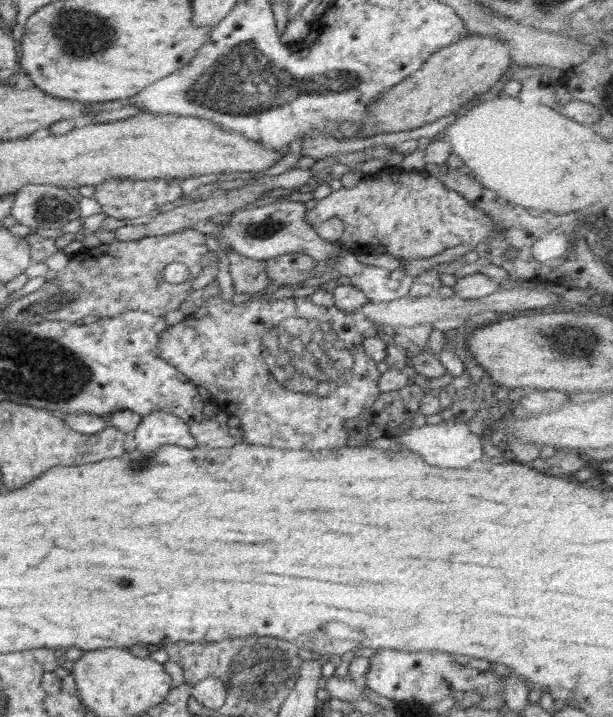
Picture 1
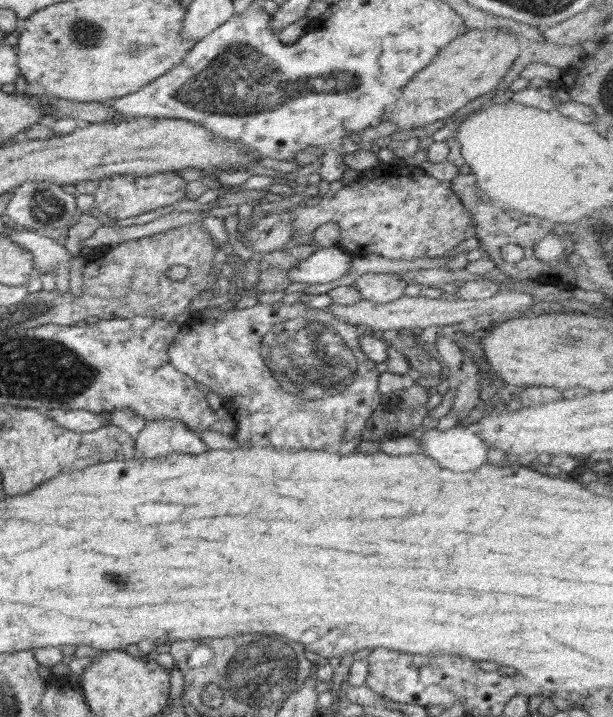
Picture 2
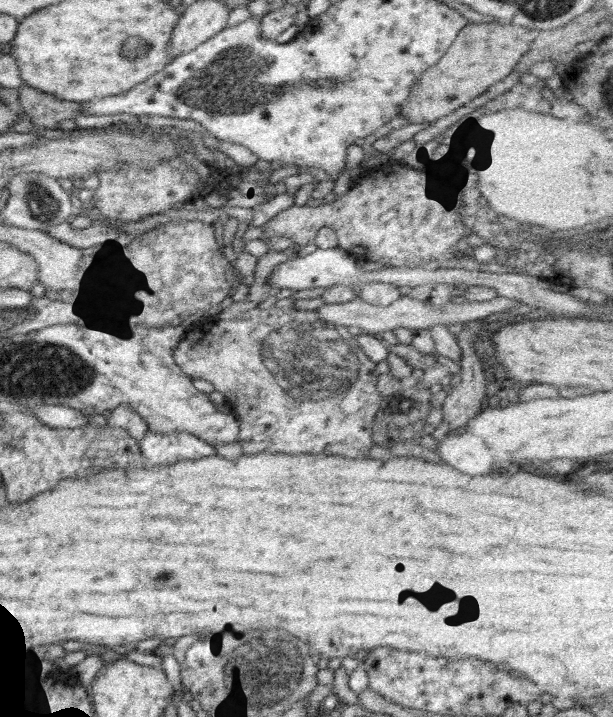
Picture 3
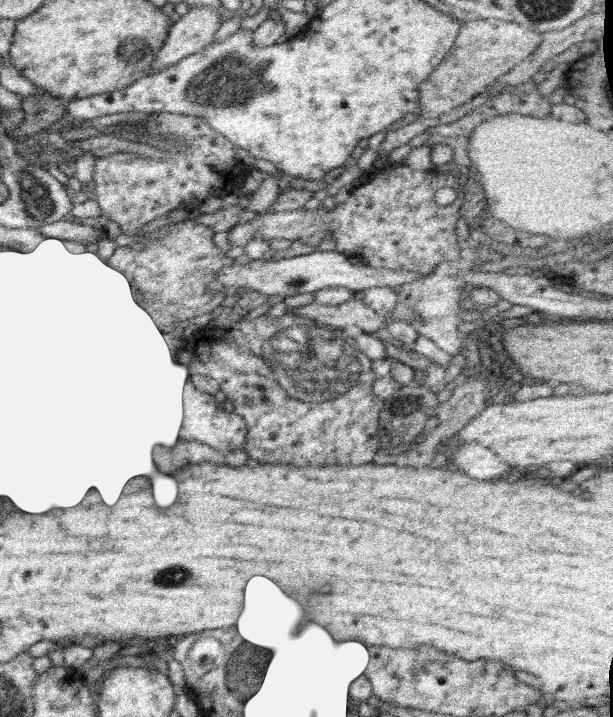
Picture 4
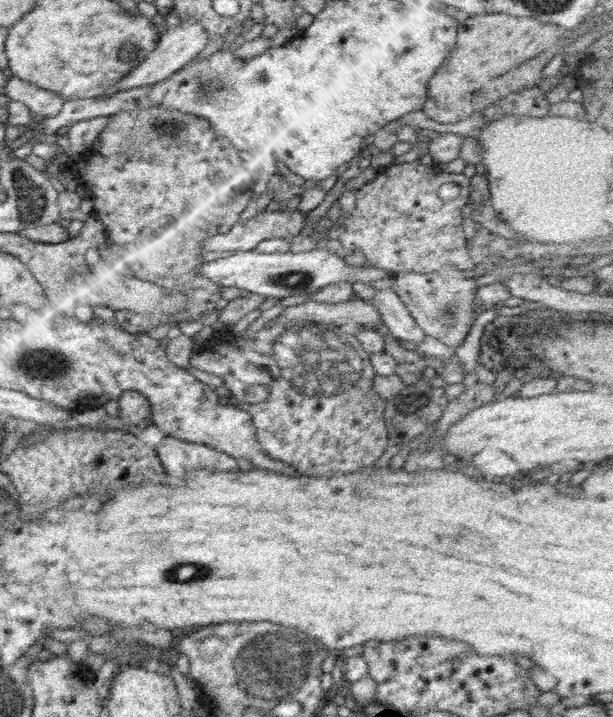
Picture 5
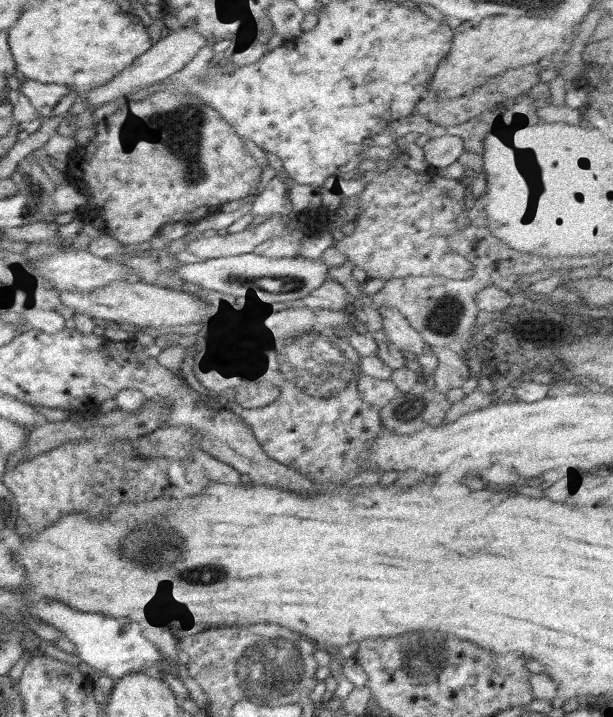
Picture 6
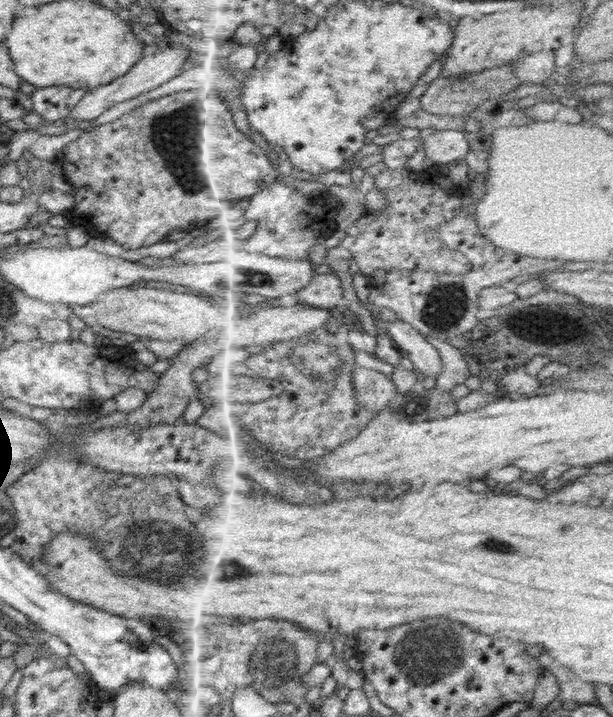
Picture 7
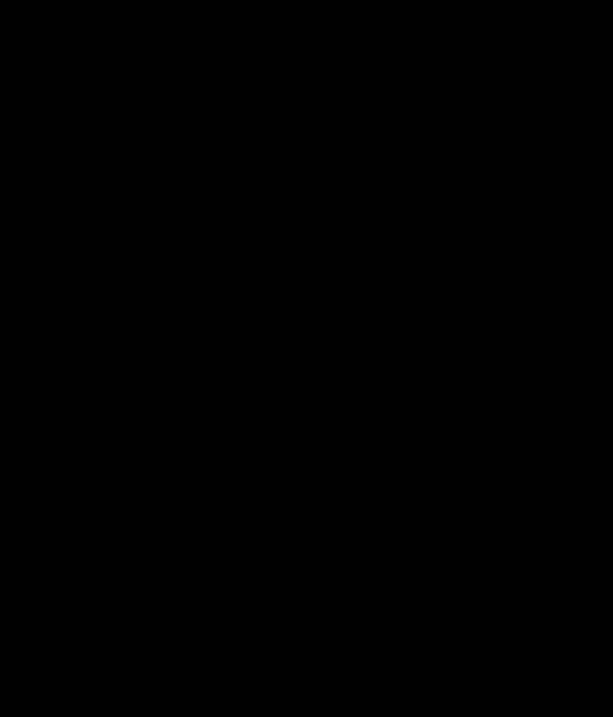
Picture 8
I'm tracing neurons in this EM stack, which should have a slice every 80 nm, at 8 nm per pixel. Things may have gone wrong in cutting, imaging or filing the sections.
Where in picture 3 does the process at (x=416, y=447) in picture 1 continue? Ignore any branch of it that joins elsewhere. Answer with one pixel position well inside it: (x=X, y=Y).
(x=468, y=454)

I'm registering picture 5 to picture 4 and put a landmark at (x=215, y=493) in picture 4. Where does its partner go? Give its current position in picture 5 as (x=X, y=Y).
(x=219, y=489)

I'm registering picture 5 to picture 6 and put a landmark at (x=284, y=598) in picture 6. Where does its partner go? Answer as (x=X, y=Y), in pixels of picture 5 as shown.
(x=288, y=594)

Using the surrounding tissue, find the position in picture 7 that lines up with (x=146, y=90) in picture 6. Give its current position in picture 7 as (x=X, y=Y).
(x=146, y=94)

